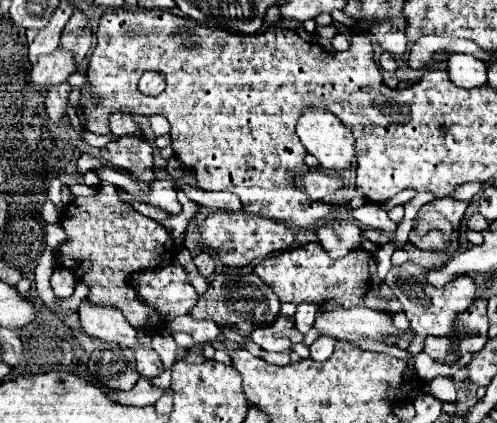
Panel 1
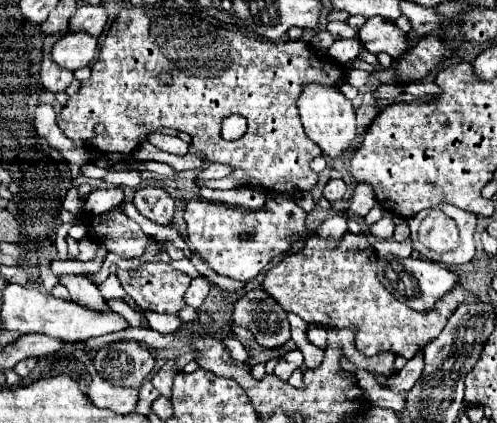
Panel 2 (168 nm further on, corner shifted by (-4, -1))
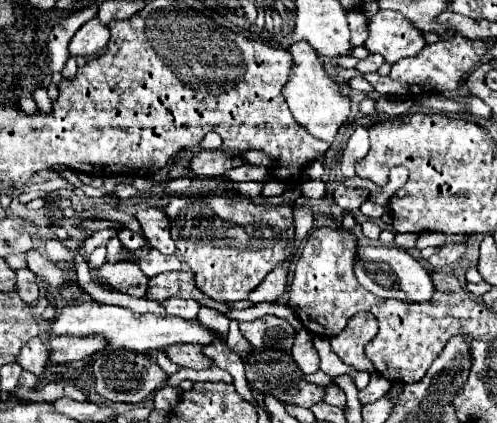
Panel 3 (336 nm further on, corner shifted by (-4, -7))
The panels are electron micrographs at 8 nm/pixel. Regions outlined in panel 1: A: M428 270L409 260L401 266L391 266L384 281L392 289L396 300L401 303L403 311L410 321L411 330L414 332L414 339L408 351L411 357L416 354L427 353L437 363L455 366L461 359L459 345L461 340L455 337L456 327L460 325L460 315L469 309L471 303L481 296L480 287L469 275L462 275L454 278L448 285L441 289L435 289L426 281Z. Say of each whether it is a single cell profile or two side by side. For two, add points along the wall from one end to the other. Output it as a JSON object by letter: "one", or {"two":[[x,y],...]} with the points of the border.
{"A":{"two":[[453,336],[427,335],[421,342],[422,350]]}}

